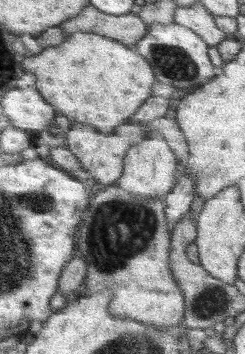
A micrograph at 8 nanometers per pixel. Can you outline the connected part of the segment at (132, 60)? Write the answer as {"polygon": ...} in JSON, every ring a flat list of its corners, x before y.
{"polygon":[[78,32,69,37,64,44,52,45,42,52,40,56,32,56,24,62,24,68,38,74,38,89,52,102,58,106,60,114,70,116,72,120,78,120,82,124,92,124,92,127,109,135,116,127,126,123,126,120,140,108,140,104,150,98,152,84,157,82,156,72,140,54,136,54,131,46,122,44,112,37,105,37,98,33]]}

